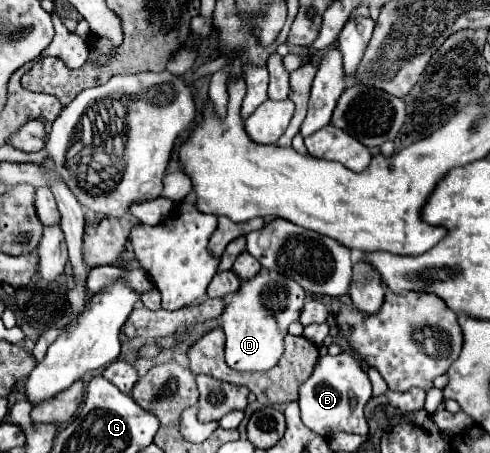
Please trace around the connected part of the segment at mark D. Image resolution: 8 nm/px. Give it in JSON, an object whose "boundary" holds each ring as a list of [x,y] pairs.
{"boundary":[[[261,269],[253,279],[245,281],[237,293],[227,301],[221,315],[225,331],[225,359],[237,371],[269,371],[283,355],[283,337],[287,327],[299,319],[305,303],[305,291],[289,277]]]}

